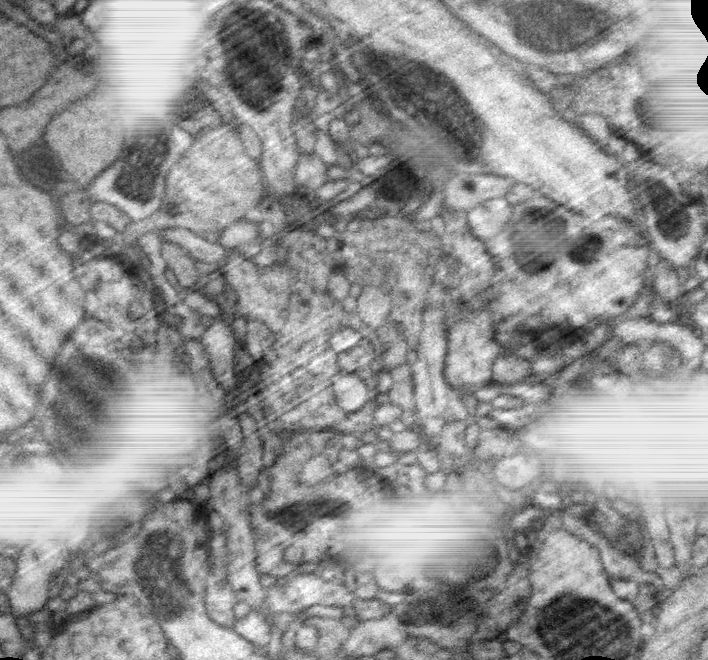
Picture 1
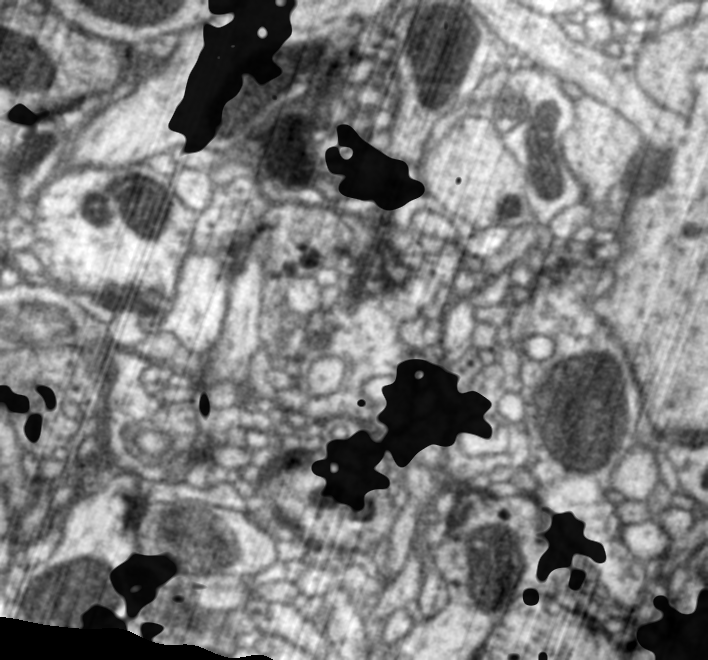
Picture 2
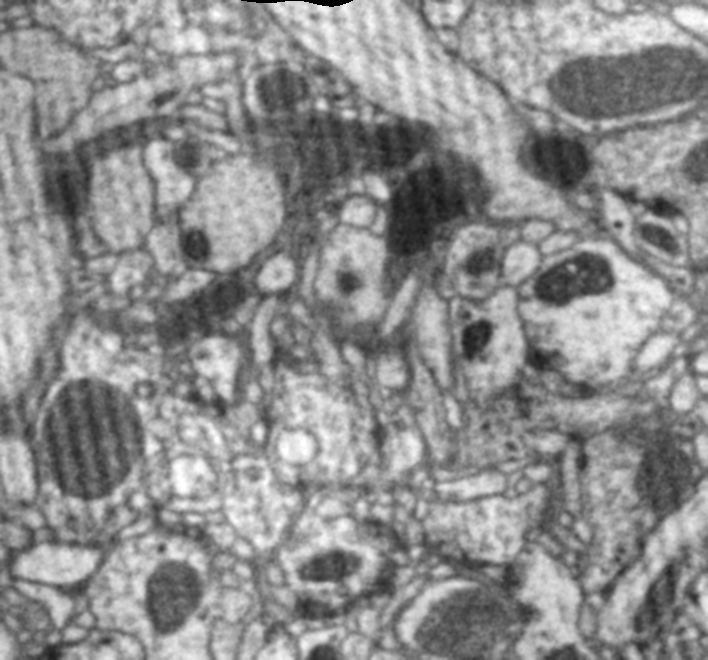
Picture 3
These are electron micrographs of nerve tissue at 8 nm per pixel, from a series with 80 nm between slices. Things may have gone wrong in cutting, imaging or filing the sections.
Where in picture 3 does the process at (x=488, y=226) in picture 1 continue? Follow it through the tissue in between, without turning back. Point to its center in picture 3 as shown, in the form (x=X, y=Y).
(x=522, y=258)

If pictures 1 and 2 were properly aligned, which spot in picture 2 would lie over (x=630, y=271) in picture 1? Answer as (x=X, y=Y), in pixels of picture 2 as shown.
(x=51, y=237)

